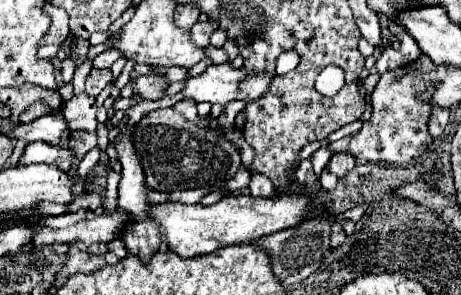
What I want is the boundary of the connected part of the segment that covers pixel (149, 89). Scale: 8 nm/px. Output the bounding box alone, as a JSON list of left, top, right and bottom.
[134,74,168,100]

